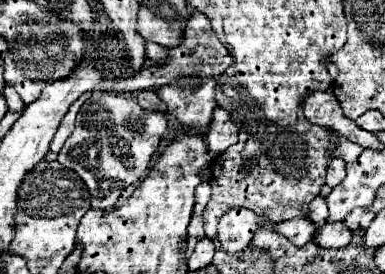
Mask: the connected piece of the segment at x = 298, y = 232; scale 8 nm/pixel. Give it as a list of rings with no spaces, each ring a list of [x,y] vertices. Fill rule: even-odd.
[[[261,213],[259,217],[261,217],[261,221],[265,221],[265,223],[259,223],[259,227],[271,229],[271,231],[287,237],[293,245],[305,245],[305,243],[309,243],[313,239],[315,223],[311,219],[307,219],[307,217],[293,217],[293,219],[279,221],[279,223],[271,223],[265,213]]]

